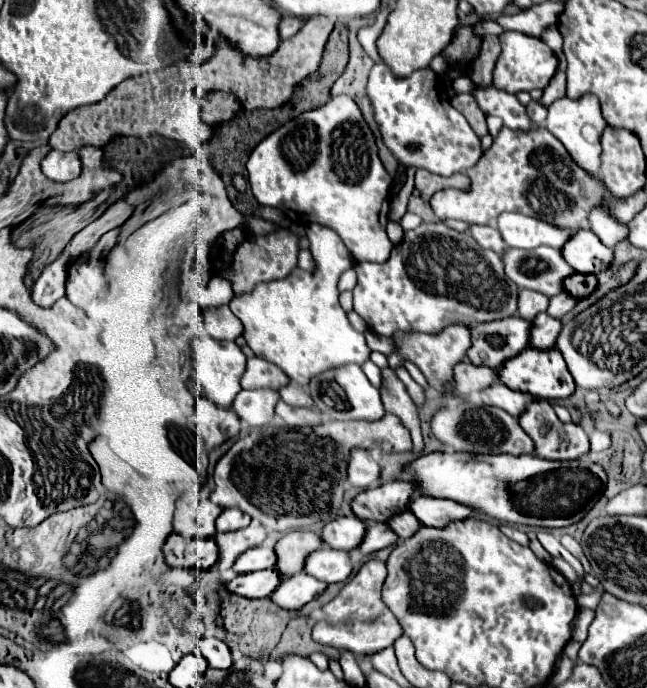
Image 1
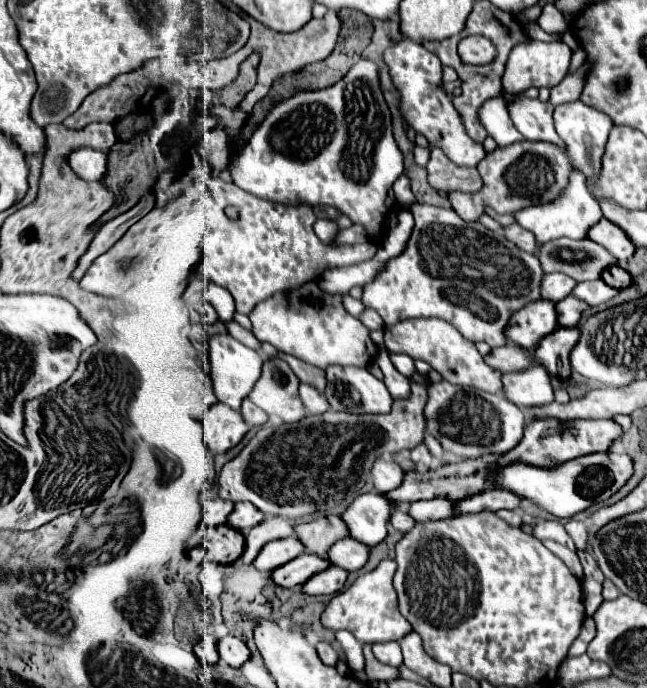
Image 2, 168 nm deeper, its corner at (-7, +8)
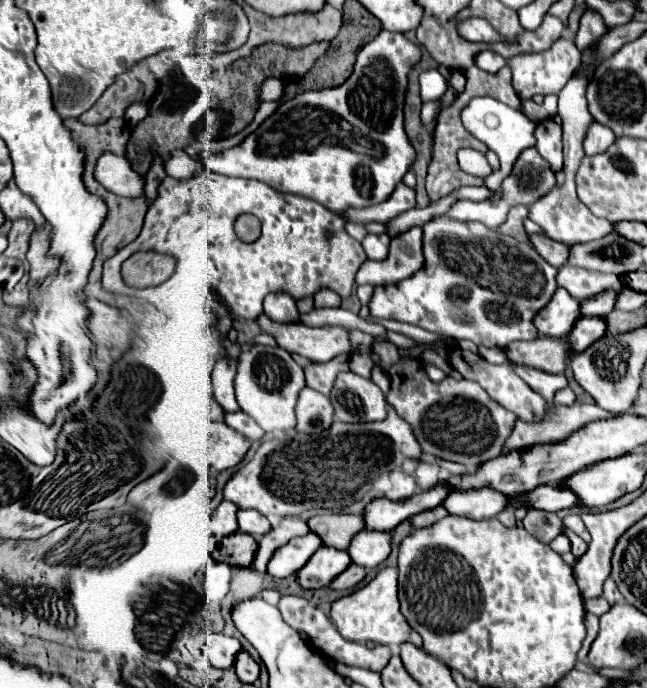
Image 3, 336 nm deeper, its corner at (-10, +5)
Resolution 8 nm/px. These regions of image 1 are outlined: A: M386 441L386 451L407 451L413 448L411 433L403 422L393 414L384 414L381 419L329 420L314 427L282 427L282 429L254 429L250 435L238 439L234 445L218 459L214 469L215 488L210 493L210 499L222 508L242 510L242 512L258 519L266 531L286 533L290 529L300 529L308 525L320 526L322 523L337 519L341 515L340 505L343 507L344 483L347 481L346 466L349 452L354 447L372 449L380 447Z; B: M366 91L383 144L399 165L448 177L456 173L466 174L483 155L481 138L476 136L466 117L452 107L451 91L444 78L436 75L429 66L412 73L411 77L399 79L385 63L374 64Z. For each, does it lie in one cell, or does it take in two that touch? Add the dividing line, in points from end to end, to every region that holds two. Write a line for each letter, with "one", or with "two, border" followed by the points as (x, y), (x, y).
A: one
B: one

